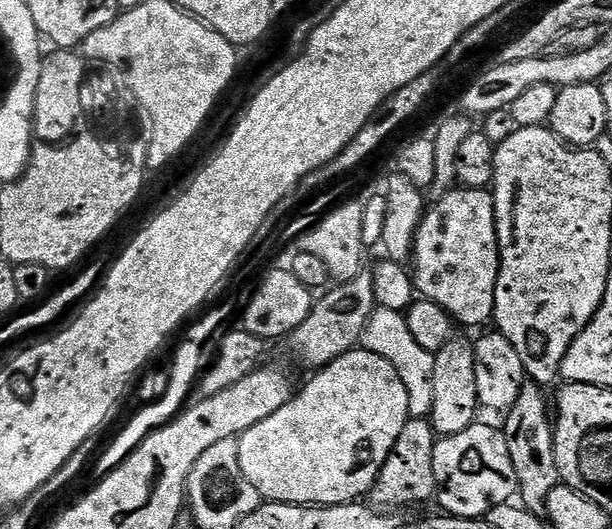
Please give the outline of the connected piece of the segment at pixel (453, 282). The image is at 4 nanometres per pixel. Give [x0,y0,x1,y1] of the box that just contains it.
[412,187,499,326]

